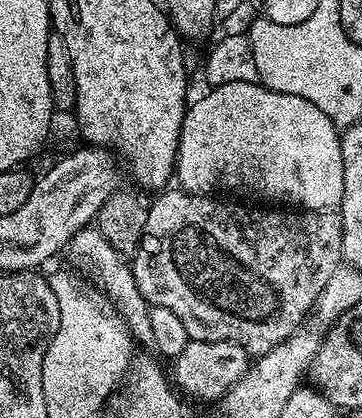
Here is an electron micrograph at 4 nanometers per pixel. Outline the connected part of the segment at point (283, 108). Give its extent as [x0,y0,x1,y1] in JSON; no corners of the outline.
[174,82,345,211]

